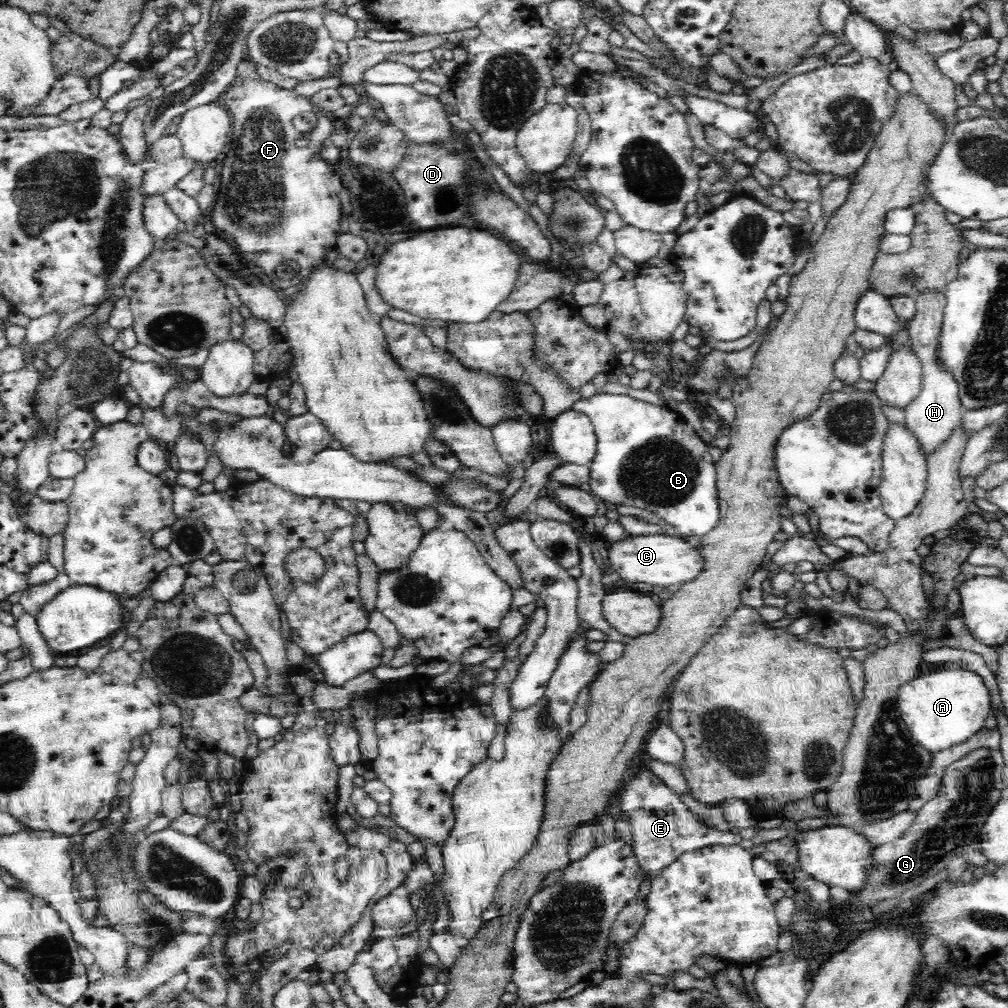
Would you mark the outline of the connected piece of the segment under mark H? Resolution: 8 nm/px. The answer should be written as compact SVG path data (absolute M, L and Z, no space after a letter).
M922 290L916 298L916 312L907 326L910 345L921 361L921 382L916 398L904 406L905 425L915 434L920 450L923 450L926 457L934 454L936 446L940 446L940 442L944 442L952 430L956 430L964 413L955 376L944 370L944 364L940 363L939 336L945 306L944 292Z

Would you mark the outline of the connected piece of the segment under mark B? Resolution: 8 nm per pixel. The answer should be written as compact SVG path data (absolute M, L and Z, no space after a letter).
M596 393L596 400L594 396L587 399L580 399L572 405L572 409L580 411L582 414L591 418L593 429L596 433L597 446L596 446L596 456L594 456L591 462L591 474L589 478L589 485L591 488L591 493L594 496L604 502L610 504L626 504L636 506L636 508L644 508L648 512L653 512L656 516L659 516L667 522L673 525L678 533L685 536L704 536L708 534L709 530L712 530L716 526L717 522L720 520L720 503L717 497L716 488L716 463L712 459L710 452L708 451L708 443L706 443L702 438L694 431L694 428L690 426L682 417L680 412L673 411L669 406L657 406L656 404L651 404L650 402L637 400L632 398L632 396L626 394L609 394L609 393Z

